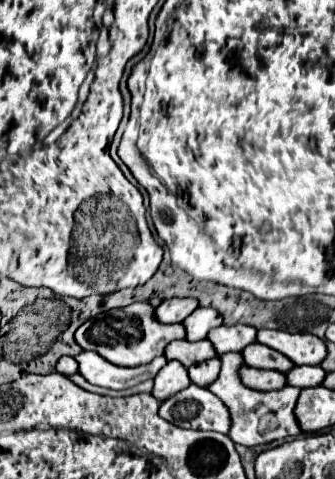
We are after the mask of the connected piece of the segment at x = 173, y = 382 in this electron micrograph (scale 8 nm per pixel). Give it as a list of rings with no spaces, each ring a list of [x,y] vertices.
[[[167,362],[155,376],[155,386],[151,390],[151,396],[155,396],[159,402],[163,402],[169,396],[177,394],[179,390],[187,388],[189,384],[191,384],[191,380],[189,380],[187,370],[179,362]]]

